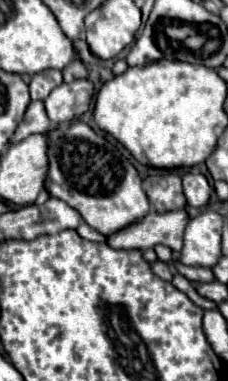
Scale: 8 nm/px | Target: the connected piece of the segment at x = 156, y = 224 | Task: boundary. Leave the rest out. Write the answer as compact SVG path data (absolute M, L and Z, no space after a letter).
M184 208L172 210L166 214L150 212L138 226L130 226L130 230L122 230L122 234L114 234L108 238L108 244L118 250L146 250L156 244L164 244L176 252L182 250L182 232L188 224L190 216Z

